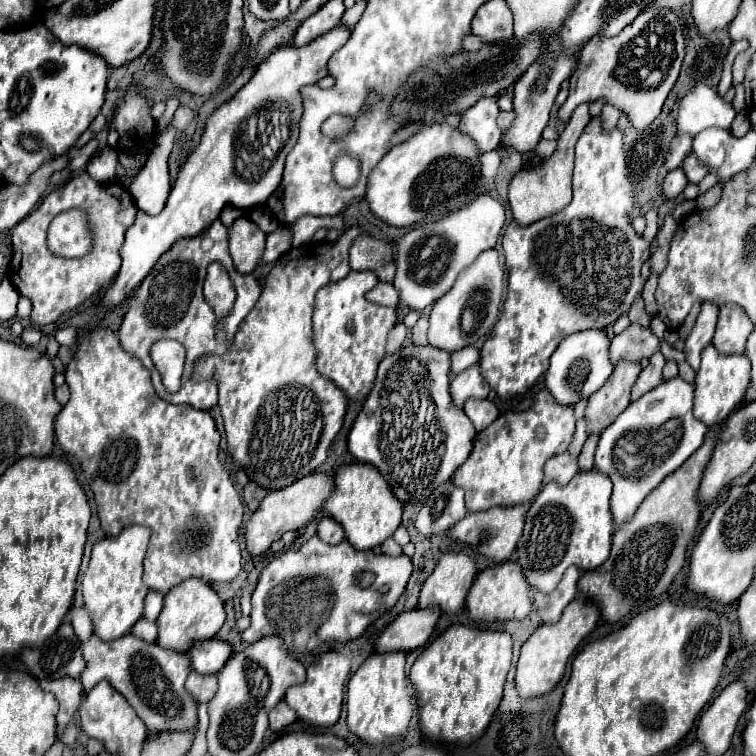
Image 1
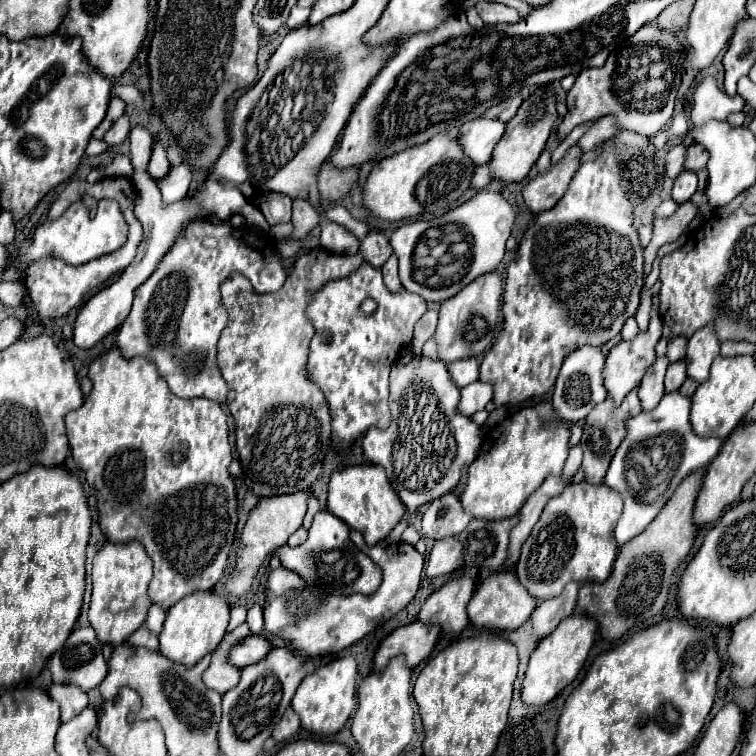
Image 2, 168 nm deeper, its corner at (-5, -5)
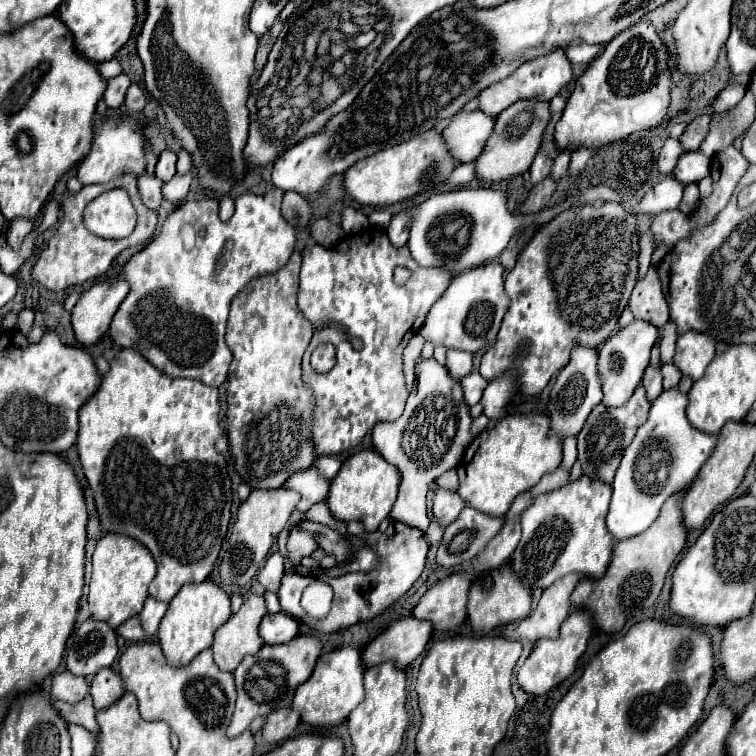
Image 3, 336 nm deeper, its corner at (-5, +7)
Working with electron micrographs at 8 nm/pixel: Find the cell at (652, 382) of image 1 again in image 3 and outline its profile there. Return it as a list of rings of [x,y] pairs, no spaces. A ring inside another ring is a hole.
[[[649,366],[647,370],[645,370],[645,376],[643,376],[643,386],[645,386],[645,390],[647,390],[647,400],[649,402],[653,402],[661,392],[663,392],[663,388],[661,388],[661,382],[663,382],[663,376],[661,376],[661,370],[659,368],[653,368],[653,366]]]

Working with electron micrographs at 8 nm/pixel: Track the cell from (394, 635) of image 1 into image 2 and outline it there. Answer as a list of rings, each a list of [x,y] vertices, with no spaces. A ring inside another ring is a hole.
[[[419,620],[393,630],[379,646],[375,654],[373,670],[375,672],[383,670],[389,664],[389,660],[399,654],[405,656],[411,668],[417,666],[421,660],[425,660],[433,652],[439,632],[441,632],[439,624],[421,624]]]

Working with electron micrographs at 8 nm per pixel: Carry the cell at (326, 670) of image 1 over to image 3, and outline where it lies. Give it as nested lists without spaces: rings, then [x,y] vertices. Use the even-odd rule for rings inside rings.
[[[337,648],[329,654],[323,654],[307,682],[303,682],[293,698],[293,708],[299,710],[301,720],[311,726],[337,726],[351,710],[363,702],[363,664],[361,656],[353,648]]]

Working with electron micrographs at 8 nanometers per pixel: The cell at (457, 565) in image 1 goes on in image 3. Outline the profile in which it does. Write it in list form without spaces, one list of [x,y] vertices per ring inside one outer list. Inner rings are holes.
[[[451,574],[423,594],[413,610],[413,616],[419,620],[429,620],[439,632],[457,628],[467,616],[465,604],[469,586],[471,582],[463,574]]]

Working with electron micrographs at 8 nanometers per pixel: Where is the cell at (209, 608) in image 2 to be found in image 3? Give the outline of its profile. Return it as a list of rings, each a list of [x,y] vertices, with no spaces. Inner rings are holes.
[[[211,580],[201,584],[185,584],[169,602],[169,608],[159,624],[159,644],[171,666],[187,666],[201,650],[213,644],[213,636],[231,616],[229,596]]]

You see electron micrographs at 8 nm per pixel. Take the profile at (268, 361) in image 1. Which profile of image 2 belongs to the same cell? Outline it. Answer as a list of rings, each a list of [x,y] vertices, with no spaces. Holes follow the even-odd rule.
[[[319,250],[309,254],[301,254],[295,260],[293,270],[289,272],[285,284],[275,294],[257,294],[251,288],[251,282],[235,272],[221,284],[223,306],[229,310],[229,324],[219,338],[217,344],[217,368],[229,386],[227,406],[235,420],[235,436],[237,436],[237,452],[243,466],[243,478],[249,490],[257,496],[279,496],[293,494],[311,488],[317,480],[325,454],[331,450],[331,414],[329,404],[321,392],[321,388],[309,378],[307,358],[309,358],[309,342],[313,336],[313,324],[307,318],[305,310],[313,292],[325,286],[331,280],[341,280],[353,274],[364,262],[360,254],[335,254],[329,250]]]

